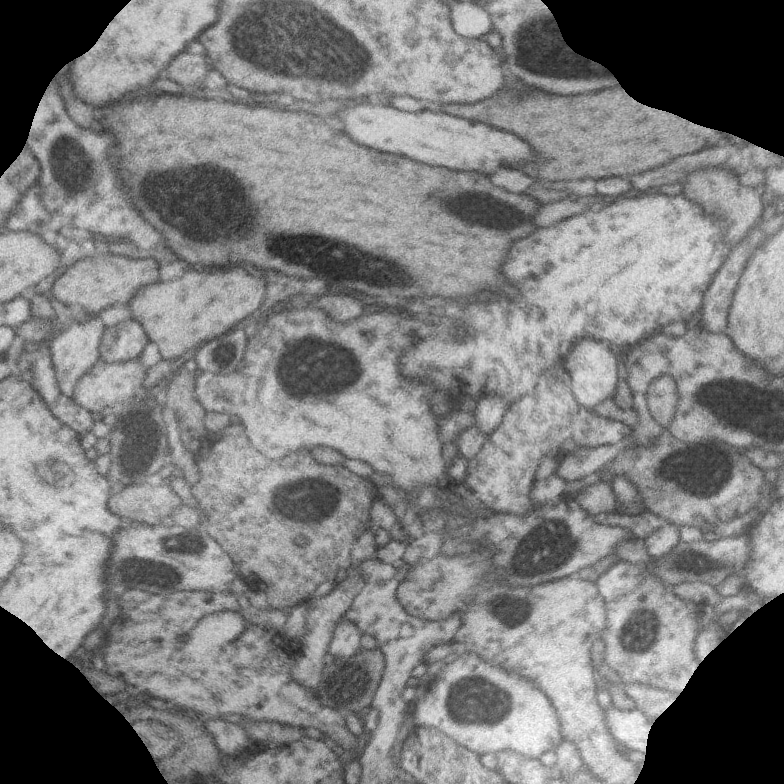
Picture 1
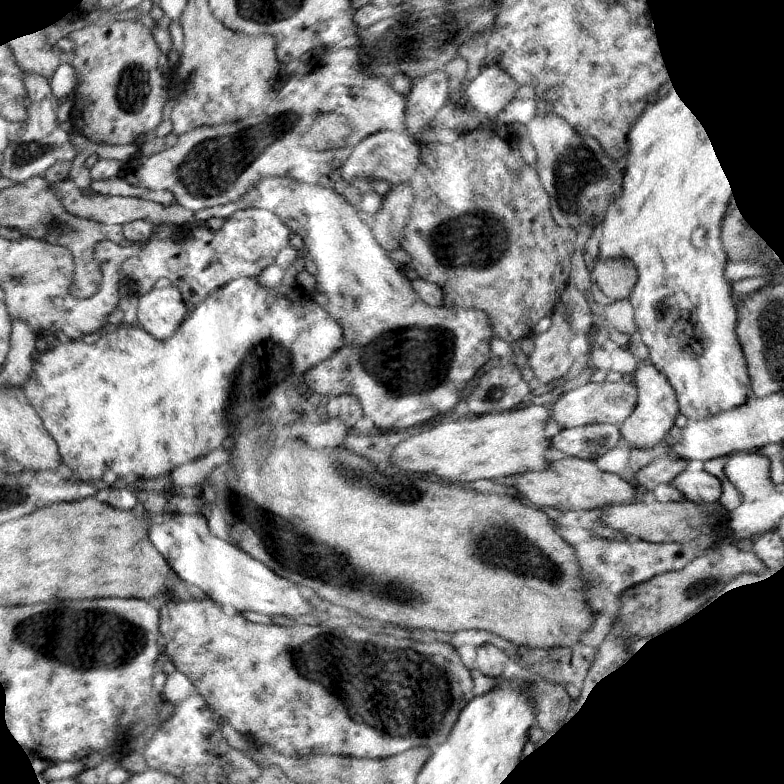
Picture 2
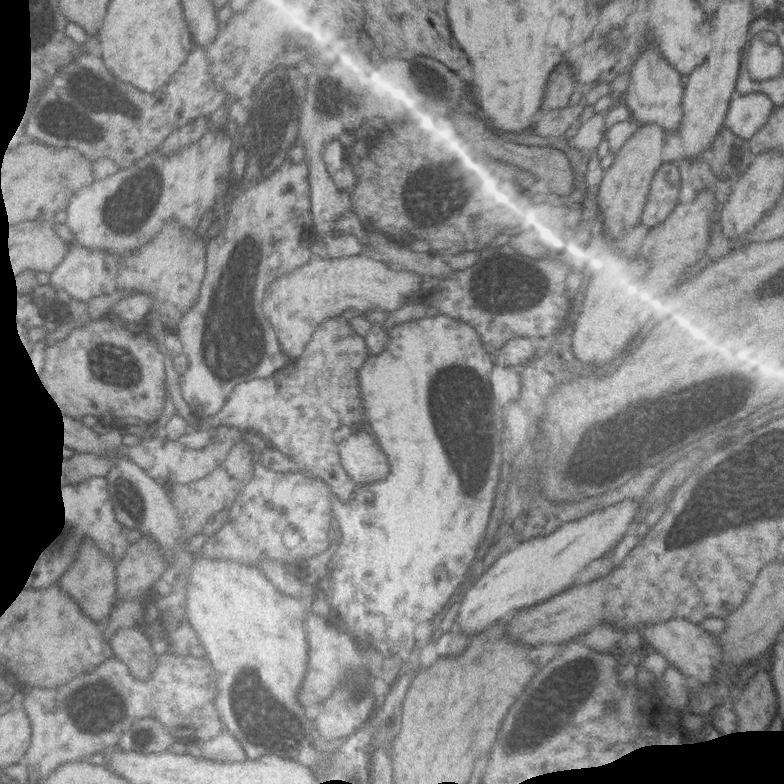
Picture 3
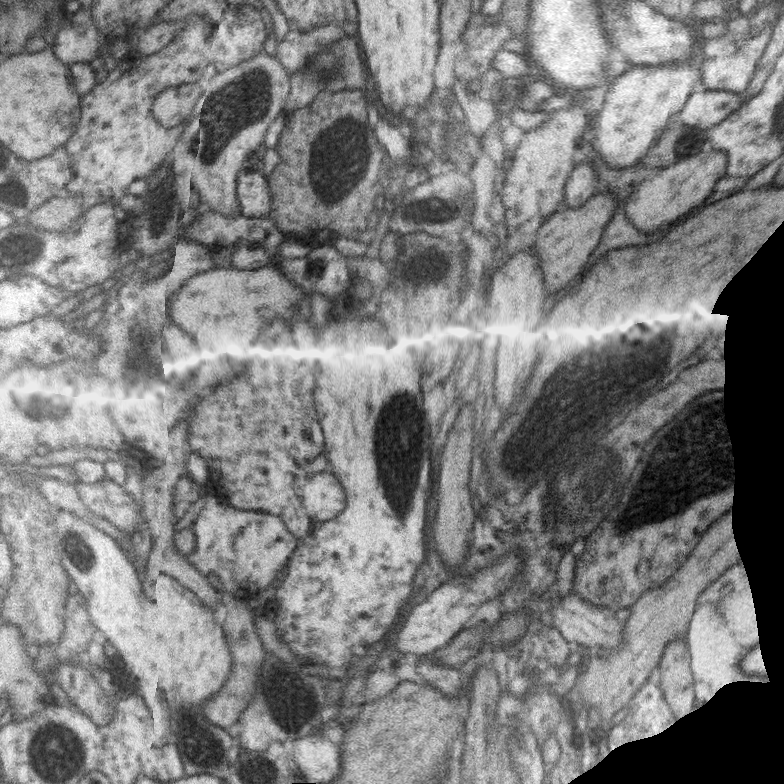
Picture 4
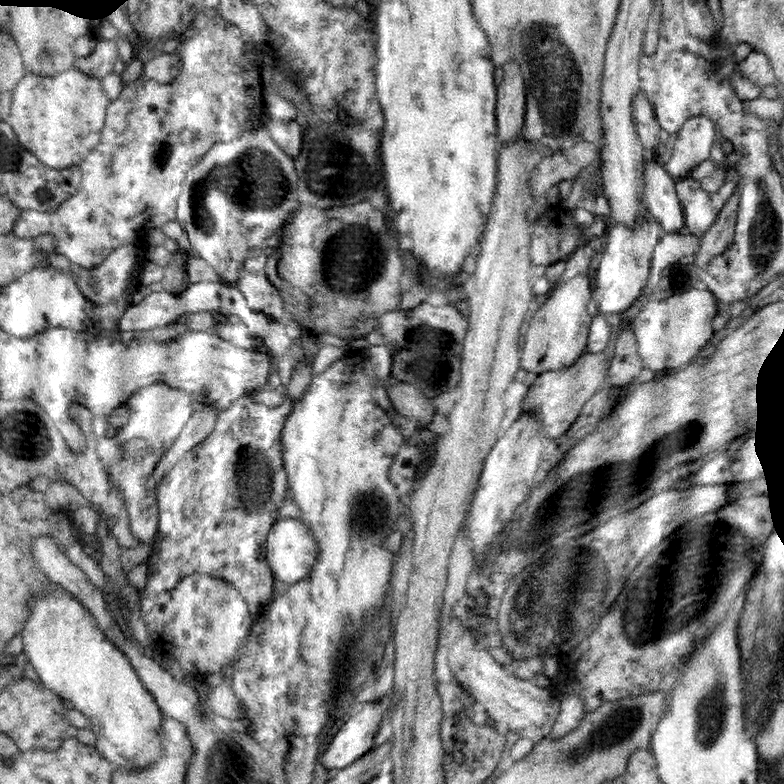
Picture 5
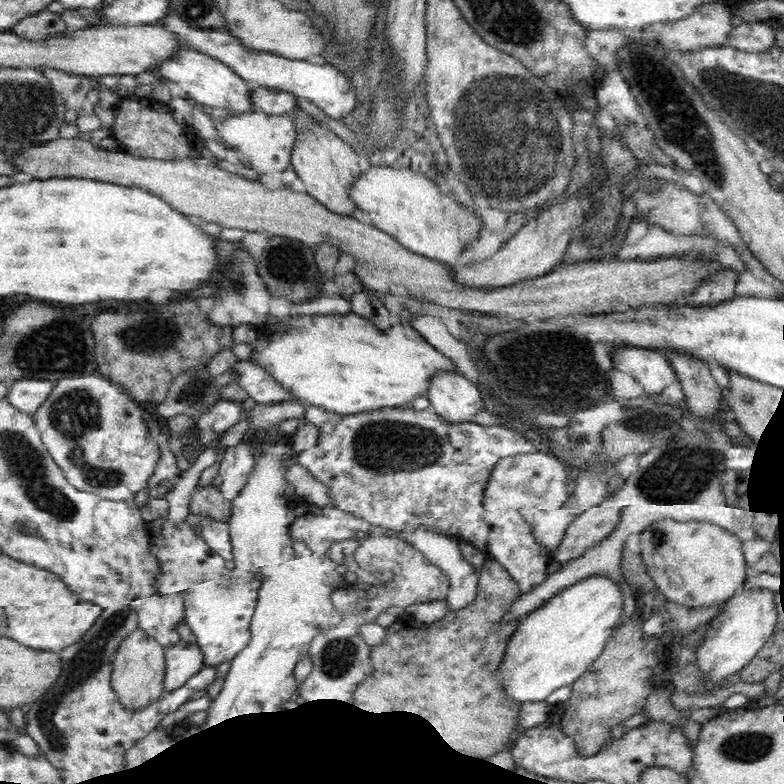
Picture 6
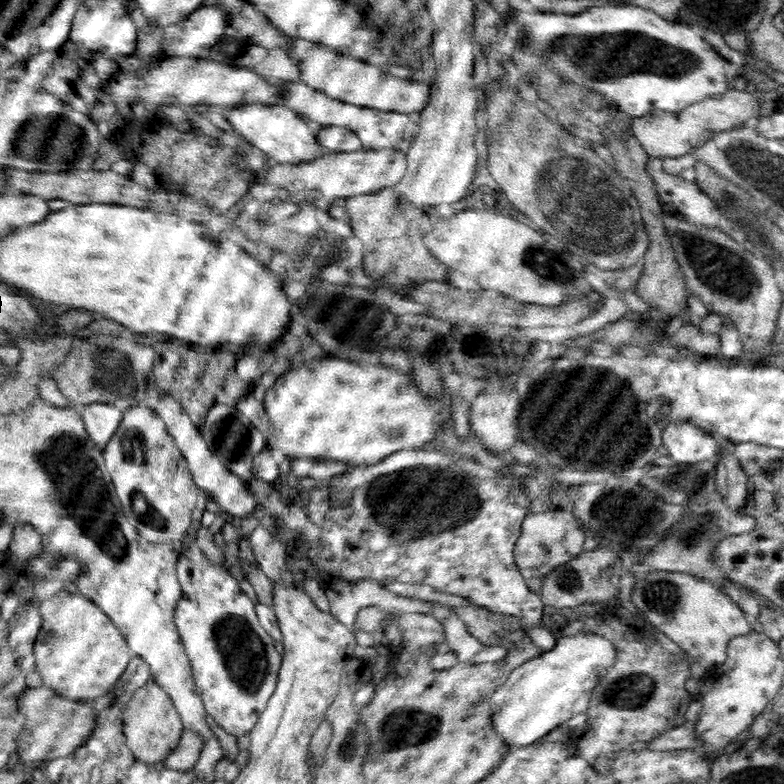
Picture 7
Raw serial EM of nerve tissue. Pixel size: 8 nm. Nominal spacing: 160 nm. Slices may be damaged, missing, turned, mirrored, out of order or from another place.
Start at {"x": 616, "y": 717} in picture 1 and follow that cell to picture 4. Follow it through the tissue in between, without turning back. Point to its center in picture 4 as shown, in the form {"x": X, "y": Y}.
{"x": 0, "y": 307}

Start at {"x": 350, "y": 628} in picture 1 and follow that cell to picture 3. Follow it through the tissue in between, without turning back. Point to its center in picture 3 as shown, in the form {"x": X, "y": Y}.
{"x": 340, "y": 172}

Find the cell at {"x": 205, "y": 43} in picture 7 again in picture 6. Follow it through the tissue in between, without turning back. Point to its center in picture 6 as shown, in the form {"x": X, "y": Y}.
{"x": 139, "y": 8}

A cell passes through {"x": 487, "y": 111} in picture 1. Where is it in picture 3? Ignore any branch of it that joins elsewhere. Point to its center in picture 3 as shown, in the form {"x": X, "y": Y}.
{"x": 446, "y": 716}

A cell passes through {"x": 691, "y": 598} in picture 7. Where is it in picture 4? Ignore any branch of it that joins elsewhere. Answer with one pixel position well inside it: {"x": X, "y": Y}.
{"x": 247, "y": 655}

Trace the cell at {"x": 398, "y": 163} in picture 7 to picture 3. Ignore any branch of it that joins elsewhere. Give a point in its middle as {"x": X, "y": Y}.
{"x": 623, "y": 191}

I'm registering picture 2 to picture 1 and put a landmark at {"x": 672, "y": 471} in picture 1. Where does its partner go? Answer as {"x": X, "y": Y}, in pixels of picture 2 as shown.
{"x": 87, "y": 227}

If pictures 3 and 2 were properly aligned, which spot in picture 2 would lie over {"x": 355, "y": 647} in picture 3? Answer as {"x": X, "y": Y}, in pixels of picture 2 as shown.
{"x": 38, "y": 417}

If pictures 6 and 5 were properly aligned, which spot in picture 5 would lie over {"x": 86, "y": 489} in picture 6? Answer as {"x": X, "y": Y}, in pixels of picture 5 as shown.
{"x": 184, "y": 185}

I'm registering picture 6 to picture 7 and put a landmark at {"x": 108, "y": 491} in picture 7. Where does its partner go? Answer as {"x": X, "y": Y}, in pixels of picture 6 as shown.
{"x": 43, "y": 459}

